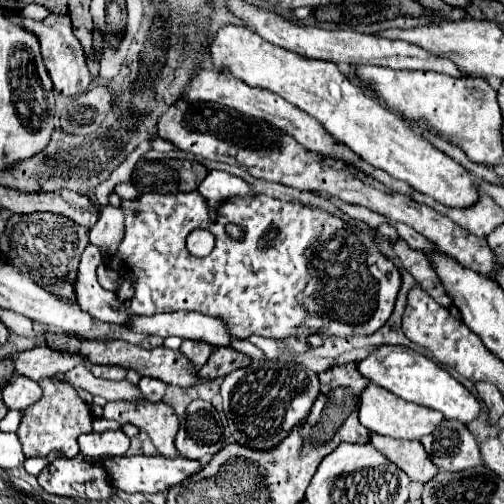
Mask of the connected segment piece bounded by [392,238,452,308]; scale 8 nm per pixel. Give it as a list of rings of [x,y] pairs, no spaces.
[[[402,238],[394,240],[392,250],[394,250],[396,258],[400,260],[402,268],[408,270],[408,272],[414,276],[414,280],[416,280],[438,304],[442,304],[442,306],[446,306],[446,308],[452,304],[450,298],[448,298],[448,294],[444,292],[442,282],[438,280],[438,276],[436,276],[436,272],[432,270],[428,258],[424,256],[424,252],[410,248]]]

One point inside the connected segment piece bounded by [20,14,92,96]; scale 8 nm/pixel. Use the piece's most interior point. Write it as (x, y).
(63, 56)

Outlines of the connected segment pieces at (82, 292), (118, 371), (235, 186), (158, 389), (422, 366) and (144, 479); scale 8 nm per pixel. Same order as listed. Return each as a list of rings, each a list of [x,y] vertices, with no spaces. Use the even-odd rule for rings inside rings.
[[[88,244],[86,250],[82,252],[78,278],[74,282],[76,302],[96,320],[114,322],[114,324],[128,322],[128,312],[124,304],[116,298],[114,292],[108,292],[98,284],[96,270],[101,263],[103,260],[100,250],[94,244]]]
[[[92,366],[92,374],[98,378],[106,378],[106,380],[124,380],[126,378],[126,370],[120,366]]]
[[[210,170],[208,176],[204,178],[204,182],[200,184],[198,192],[208,200],[212,218],[214,218],[216,206],[226,202],[226,200],[230,200],[234,196],[244,198],[244,196],[256,196],[256,194],[260,194],[250,184],[246,184],[242,178],[232,176],[228,172],[222,172],[222,170]]]
[[[142,378],[138,388],[142,390],[142,396],[148,400],[148,402],[160,402],[164,398],[164,392],[166,392],[166,382],[162,380],[156,380],[156,378]]]
[[[382,346],[374,350],[364,360],[358,362],[358,370],[372,384],[386,388],[388,392],[400,396],[406,402],[440,410],[448,420],[460,420],[466,424],[474,420],[480,412],[480,402],[458,380],[454,380],[446,370],[442,370],[430,358],[406,346]]]
[[[112,456],[112,458],[102,458],[96,460],[96,464],[102,464],[106,474],[110,474],[110,484],[116,490],[122,492],[144,492],[144,494],[156,494],[156,492],[166,492],[170,486],[180,484],[184,478],[192,476],[202,468],[198,460],[188,460],[182,456],[176,458],[166,458],[166,456]]]

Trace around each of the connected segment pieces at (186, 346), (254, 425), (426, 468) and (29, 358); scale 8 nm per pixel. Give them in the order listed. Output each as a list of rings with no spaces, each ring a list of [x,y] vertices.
[[[184,340],[182,346],[180,346],[180,352],[182,352],[182,356],[186,356],[186,358],[192,362],[192,366],[194,366],[196,370],[202,368],[202,366],[206,364],[208,356],[212,354],[210,346],[206,346],[206,344],[202,344],[202,342],[194,342],[194,340]]]
[[[254,360],[250,366],[228,374],[220,392],[224,398],[224,416],[228,418],[236,442],[250,448],[270,450],[278,446],[298,422],[308,418],[310,408],[320,394],[320,382],[318,376],[300,362]]]
[[[370,434],[370,444],[376,446],[400,470],[404,470],[414,482],[426,484],[438,472],[418,440],[394,440],[390,436]]]
[[[42,344],[28,352],[22,352],[14,360],[14,372],[16,376],[26,376],[30,380],[42,380],[42,378],[50,378],[54,374],[66,372],[80,362],[82,362],[82,354],[62,354]]]

